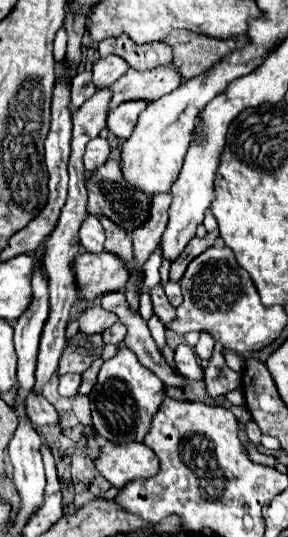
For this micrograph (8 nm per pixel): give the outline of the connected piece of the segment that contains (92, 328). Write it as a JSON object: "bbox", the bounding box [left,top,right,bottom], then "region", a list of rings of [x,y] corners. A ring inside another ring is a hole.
{"bbox":[79,304,117,334],"region":[[[99,304],[89,306],[79,316],[79,330],[85,334],[101,334],[105,328],[113,326],[117,322],[117,316],[109,310],[101,310]]]}

